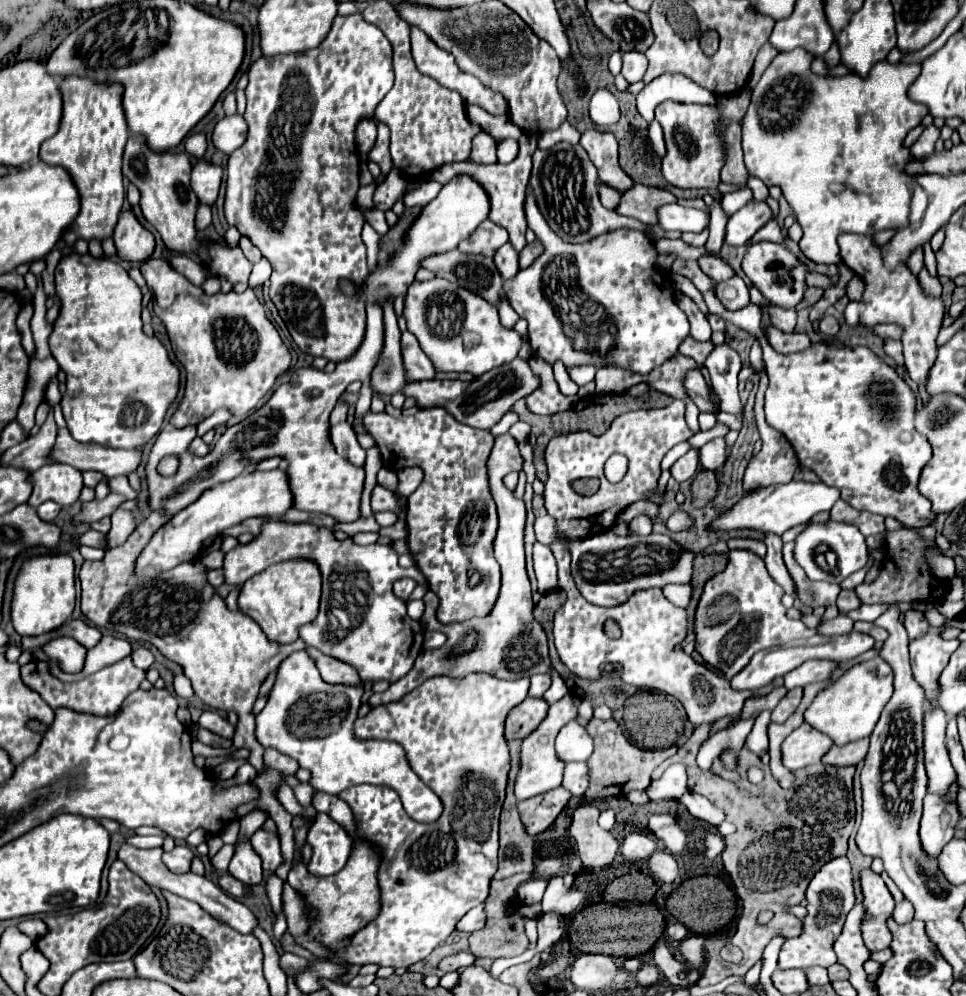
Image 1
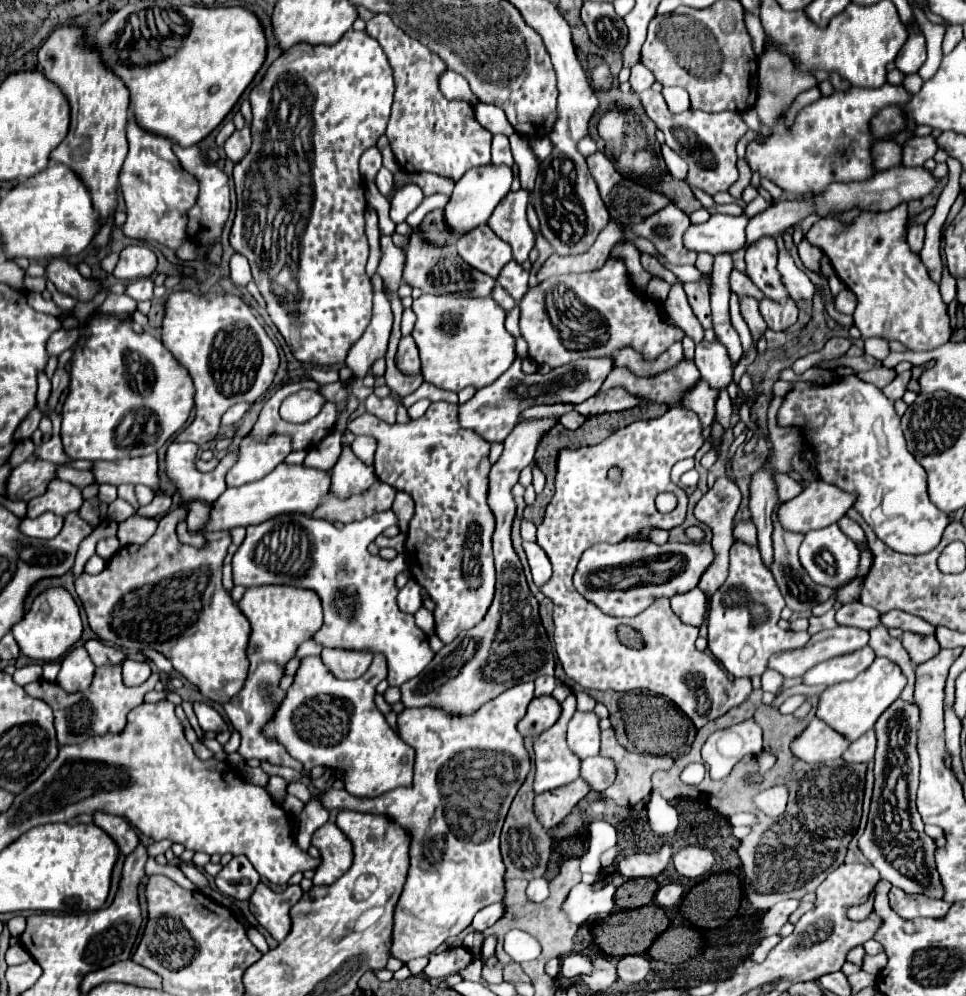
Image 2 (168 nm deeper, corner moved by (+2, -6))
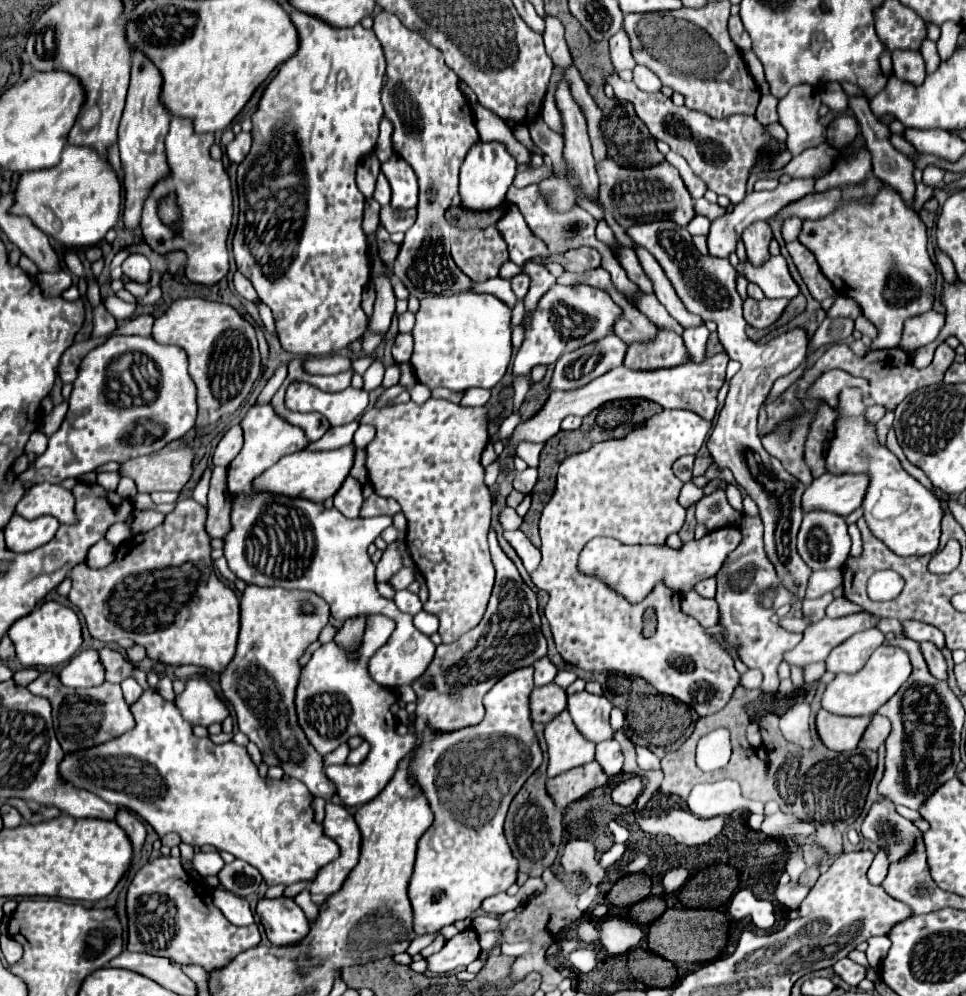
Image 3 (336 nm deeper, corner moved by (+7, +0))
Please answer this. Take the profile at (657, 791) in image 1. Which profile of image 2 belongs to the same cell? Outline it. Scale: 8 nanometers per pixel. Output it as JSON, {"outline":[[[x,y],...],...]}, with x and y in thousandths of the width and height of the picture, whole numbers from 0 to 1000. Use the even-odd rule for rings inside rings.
{"outline":[[[714,767],[705,776],[704,781],[707,784],[716,784],[716,788],[720,788],[728,783],[730,773],[728,767]]]}

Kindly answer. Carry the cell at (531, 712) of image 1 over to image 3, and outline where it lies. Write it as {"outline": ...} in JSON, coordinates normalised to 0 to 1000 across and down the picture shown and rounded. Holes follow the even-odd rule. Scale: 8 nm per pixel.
{"outline":[[[567,687],[561,691],[553,691],[549,699],[549,713],[551,725],[567,727],[586,711],[586,693],[578,687]]]}

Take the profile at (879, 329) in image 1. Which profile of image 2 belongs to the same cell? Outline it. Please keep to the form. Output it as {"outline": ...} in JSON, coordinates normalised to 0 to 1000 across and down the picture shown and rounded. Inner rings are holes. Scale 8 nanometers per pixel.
{"outline":[[[904,338],[894,343],[895,354],[905,357],[909,361],[915,361],[920,355],[919,342],[915,339]]]}

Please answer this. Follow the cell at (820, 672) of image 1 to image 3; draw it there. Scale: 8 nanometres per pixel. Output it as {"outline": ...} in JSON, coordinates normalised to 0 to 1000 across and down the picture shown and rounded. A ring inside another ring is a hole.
{"outline":[[[901,631],[896,635],[884,637],[880,643],[872,645],[870,649],[865,649],[855,667],[857,673],[863,677],[870,675],[888,675],[890,671],[894,671],[894,667],[899,665],[899,661],[903,659],[903,655],[915,645],[915,637],[909,631]]]}

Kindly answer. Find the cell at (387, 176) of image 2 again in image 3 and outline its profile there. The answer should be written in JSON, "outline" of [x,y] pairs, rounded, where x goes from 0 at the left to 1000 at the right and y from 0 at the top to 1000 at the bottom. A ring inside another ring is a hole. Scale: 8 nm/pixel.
{"outline":[[[398,175],[391,177],[391,183],[389,183],[389,193],[387,193],[387,201],[393,205],[393,207],[400,207],[404,205],[404,185],[400,181]]]}

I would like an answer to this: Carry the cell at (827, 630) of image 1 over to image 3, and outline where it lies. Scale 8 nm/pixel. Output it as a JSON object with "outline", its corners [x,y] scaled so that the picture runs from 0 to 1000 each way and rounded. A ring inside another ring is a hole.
{"outline":[[[853,596],[853,598],[843,600],[843,602],[832,600],[830,612],[832,612],[834,618],[841,618],[841,624],[845,624],[845,622],[851,622],[851,620],[855,618],[853,612],[855,612],[855,608],[857,608],[859,604],[861,604],[861,596]]]}

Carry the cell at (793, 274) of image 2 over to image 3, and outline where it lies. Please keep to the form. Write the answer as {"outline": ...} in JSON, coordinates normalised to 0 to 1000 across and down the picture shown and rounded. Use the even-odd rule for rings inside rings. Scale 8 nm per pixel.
{"outline":[[[810,255],[797,259],[789,267],[778,267],[774,261],[762,267],[762,275],[772,279],[774,283],[787,287],[793,299],[816,299],[826,297],[826,287],[816,273],[816,265]]]}

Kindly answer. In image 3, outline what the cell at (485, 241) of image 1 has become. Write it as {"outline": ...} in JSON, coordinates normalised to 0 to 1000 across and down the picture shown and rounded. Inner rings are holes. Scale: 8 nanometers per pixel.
{"outline":[[[505,227],[501,231],[491,231],[491,233],[482,233],[482,235],[474,235],[472,241],[468,241],[468,259],[472,263],[472,267],[487,277],[487,281],[491,283],[501,283],[505,279],[516,277],[518,267],[526,261],[526,251],[524,251],[524,243],[520,241],[520,235],[516,233],[513,227]]]}

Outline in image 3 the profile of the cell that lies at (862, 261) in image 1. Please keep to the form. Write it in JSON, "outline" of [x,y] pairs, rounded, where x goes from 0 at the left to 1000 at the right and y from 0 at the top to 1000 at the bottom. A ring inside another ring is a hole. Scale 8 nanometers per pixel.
{"outline":[[[919,185],[901,203],[867,205],[865,213],[851,221],[832,221],[826,243],[845,257],[863,291],[886,301],[892,315],[911,331],[903,351],[928,349],[936,321],[965,309],[969,267],[959,253],[959,227]]]}

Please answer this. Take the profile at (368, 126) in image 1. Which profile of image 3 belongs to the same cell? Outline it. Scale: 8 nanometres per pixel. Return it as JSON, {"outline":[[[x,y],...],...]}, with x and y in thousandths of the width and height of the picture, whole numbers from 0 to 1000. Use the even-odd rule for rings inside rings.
{"outline":[[[385,153],[377,159],[377,163],[371,167],[371,173],[369,173],[369,185],[371,185],[371,191],[377,195],[377,199],[385,199],[391,175],[393,175],[393,161]]]}

